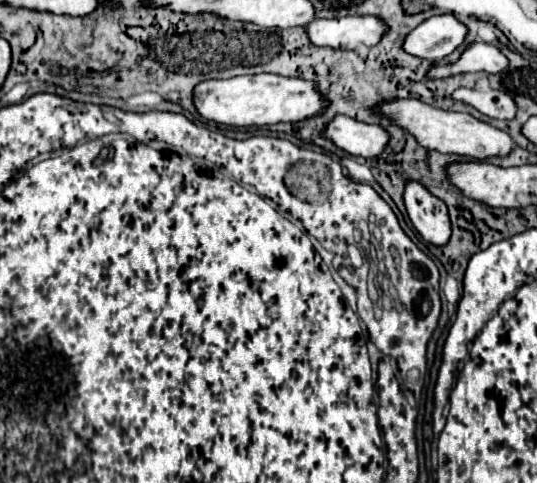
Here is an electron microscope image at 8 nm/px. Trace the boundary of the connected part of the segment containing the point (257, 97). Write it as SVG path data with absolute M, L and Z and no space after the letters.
M277 74L233 76L227 80L205 80L193 88L193 104L205 120L215 120L227 126L265 126L277 122L301 122L321 114L327 106L321 100L315 84L301 78L283 78Z

